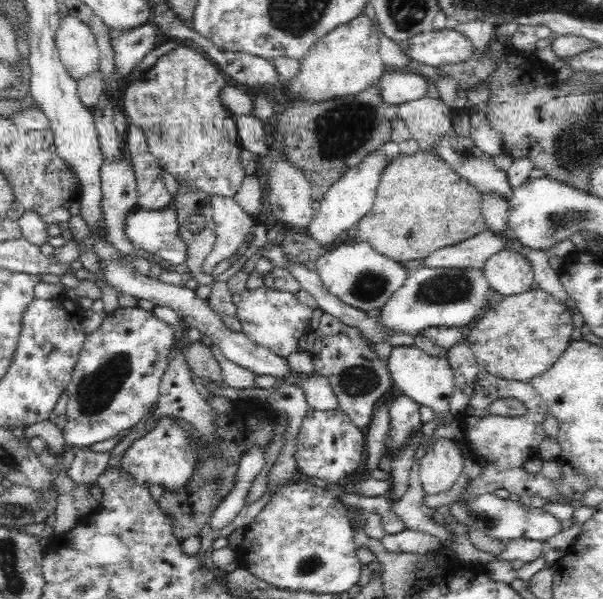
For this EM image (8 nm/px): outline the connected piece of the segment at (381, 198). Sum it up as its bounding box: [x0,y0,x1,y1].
[354,150,488,261]

